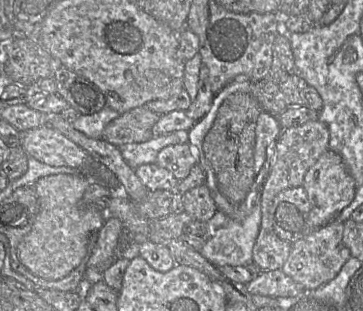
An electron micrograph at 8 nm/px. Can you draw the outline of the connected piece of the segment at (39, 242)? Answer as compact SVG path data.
M57 174L40 178L34 184L38 213L30 232L17 247L19 261L33 275L57 281L81 263L90 234L98 232L109 217L106 211L85 200L84 194L91 181L84 174Z

